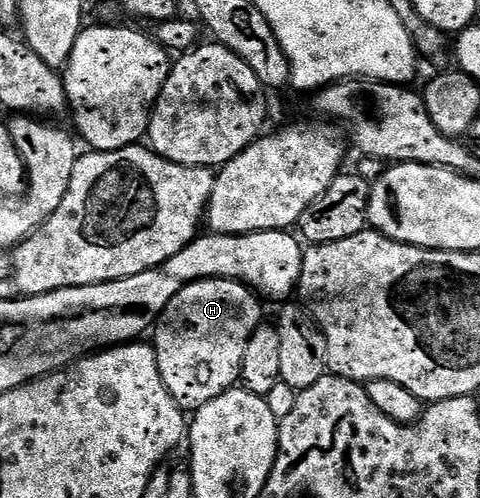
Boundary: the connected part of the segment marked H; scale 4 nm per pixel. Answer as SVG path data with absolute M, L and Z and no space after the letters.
M200 280L188 284L183 290L179 290L179 294L175 294L175 298L171 298L155 325L151 347L159 362L159 374L171 398L175 398L181 409L201 408L238 383L247 342L263 322L260 303L262 301L257 293L237 280Z

